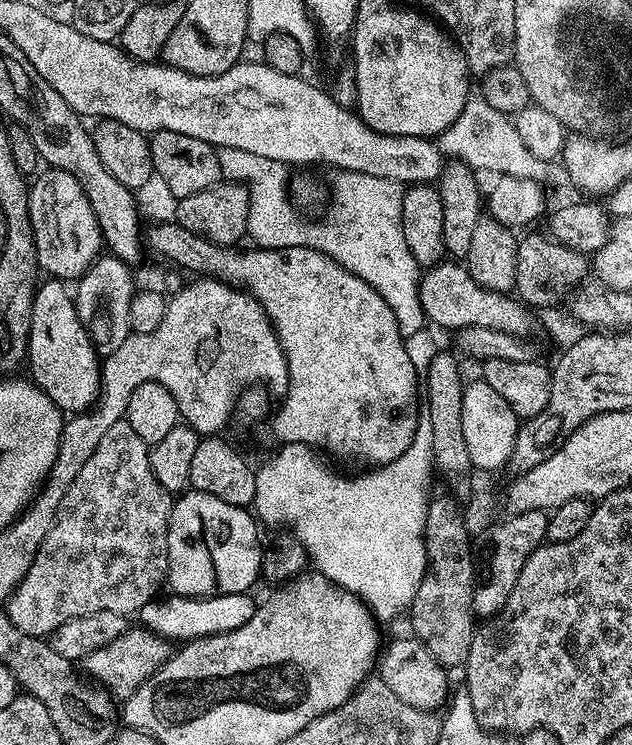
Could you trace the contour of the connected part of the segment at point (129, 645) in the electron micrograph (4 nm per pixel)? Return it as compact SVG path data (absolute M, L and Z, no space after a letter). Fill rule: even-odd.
M132 626L114 638L114 642L102 646L102 650L94 650L94 654L84 657L83 675L111 693L117 701L123 702L134 694L134 690L138 690L138 686L142 686L142 682L146 682L146 678L150 678L165 664L173 651L173 645L158 633L147 627Z

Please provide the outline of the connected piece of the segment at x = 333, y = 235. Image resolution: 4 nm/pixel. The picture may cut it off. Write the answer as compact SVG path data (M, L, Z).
M218 148L218 166L220 175L225 181L243 184L250 194L250 214L248 215L247 239L253 245L261 248L313 248L326 254L334 262L338 262L350 274L362 278L382 298L386 298L386 306L394 310L394 318L398 322L400 332L406 338L416 338L426 328L424 311L420 305L420 277L422 269L418 262L414 262L414 254L410 254L410 246L406 246L406 234L402 234L402 198L404 188L395 184L390 178L374 178L374 174L361 172L335 173L336 177L330 184L330 203L326 211L319 217L320 224L309 218L293 203L288 184L289 165L278 162L274 158L262 158L259 154L250 154L247 150L234 150L233 148Z

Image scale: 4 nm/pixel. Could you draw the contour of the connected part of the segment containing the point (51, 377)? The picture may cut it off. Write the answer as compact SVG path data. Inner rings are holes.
M48 278L43 281L36 289L34 306L32 307L32 317L30 318L30 338L28 339L28 355L26 357L26 368L29 368L30 379L37 388L41 388L52 401L58 405L60 411L65 414L75 414L77 412L87 412L96 402L96 397L100 395L100 371L102 369L102 356L96 351L87 329L79 318L79 312L76 309L76 302L71 291L67 292L65 285L55 278Z

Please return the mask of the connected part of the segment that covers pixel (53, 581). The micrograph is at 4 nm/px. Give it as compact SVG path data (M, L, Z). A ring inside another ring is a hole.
M127 419L114 422L114 426L110 426L110 430L106 430L102 442L98 442L98 450L94 450L94 454L90 454L90 458L86 458L86 466L82 466L78 478L74 478L74 483L66 490L66 494L62 498L62 506L58 506L54 526L50 526L50 534L46 534L34 562L26 570L22 582L13 590L6 601L6 611L10 622L14 622L14 626L18 626L18 630L31 636L48 638L58 630L58 626L62 626L64 622L70 622L70 618L82 618L86 614L102 611L109 611L110 614L122 614L128 618L131 617L131 612L132 615L139 613L140 608L157 599L158 593L156 591L162 586L165 587L168 579L168 523L172 517L174 500L169 493L164 491L158 478L154 478L154 470L150 466L150 458L148 457L149 451L149 441L138 438L134 426Z

